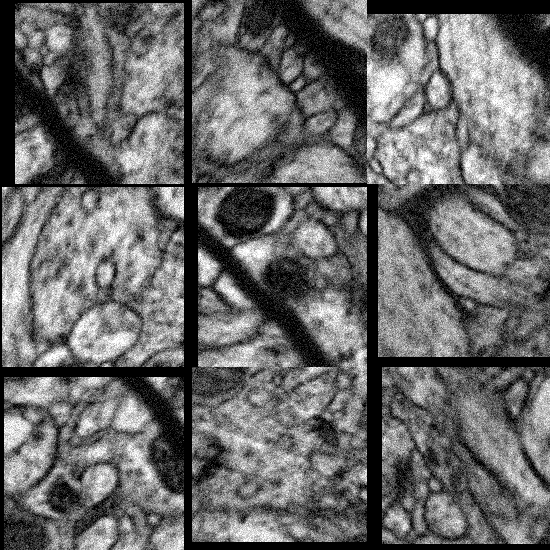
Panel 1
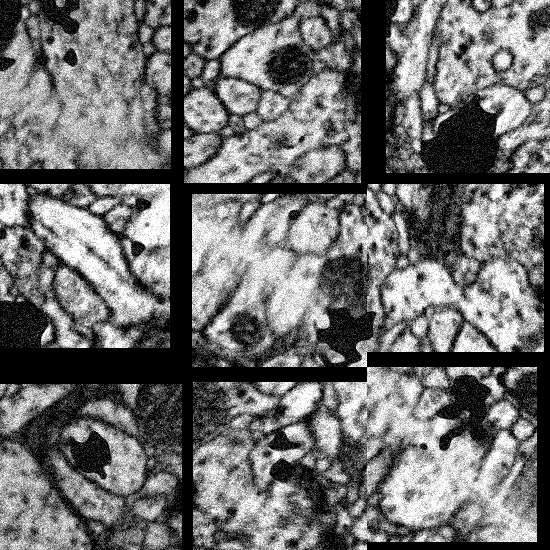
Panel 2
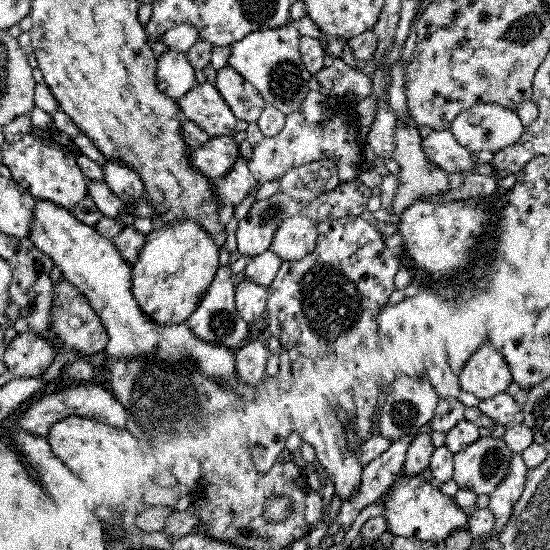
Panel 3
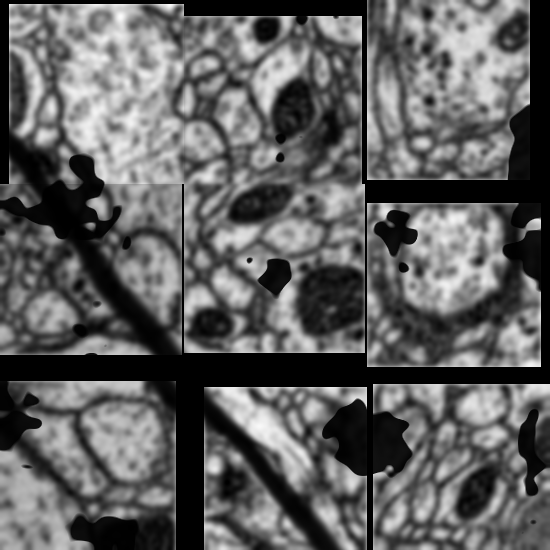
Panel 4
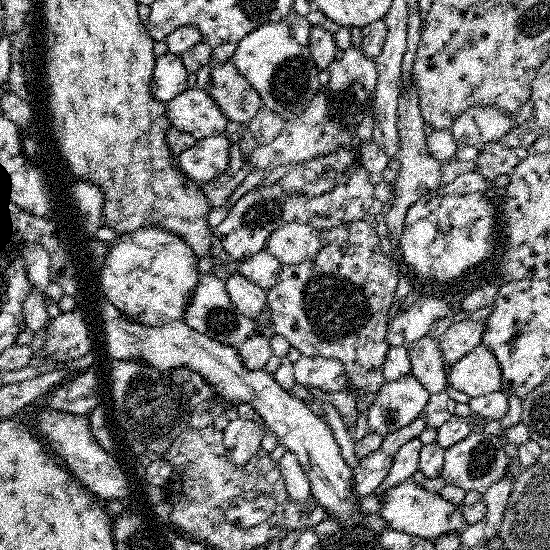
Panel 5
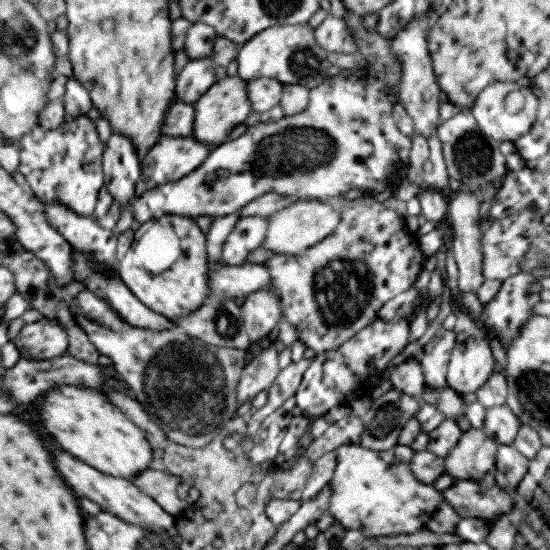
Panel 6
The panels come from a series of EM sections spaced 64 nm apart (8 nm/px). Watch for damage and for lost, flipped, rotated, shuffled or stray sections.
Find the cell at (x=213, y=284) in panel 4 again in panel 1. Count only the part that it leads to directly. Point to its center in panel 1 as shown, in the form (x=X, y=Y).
(x=98, y=481)

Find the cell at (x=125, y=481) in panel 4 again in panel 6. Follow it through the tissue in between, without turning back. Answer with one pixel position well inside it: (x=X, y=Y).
(x=88, y=428)

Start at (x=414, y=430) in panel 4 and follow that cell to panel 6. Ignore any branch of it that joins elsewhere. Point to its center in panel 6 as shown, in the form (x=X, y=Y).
(x=382, y=422)

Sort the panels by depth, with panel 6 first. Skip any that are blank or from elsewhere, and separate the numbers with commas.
6, 1, 2, 3, 5, 4

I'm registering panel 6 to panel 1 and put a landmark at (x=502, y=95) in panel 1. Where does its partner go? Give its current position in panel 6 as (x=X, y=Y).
(x=137, y=103)

